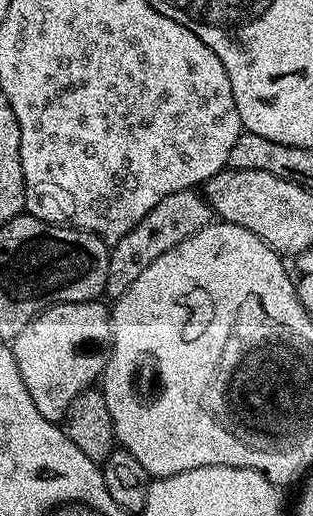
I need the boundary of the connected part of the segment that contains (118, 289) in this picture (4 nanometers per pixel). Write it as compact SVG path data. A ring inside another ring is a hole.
M188 188L175 194L167 194L163 202L158 202L152 210L147 210L143 222L123 234L123 238L119 238L117 243L110 247L104 295L110 296L110 301L115 302L123 294L127 294L139 274L143 274L143 270L147 270L147 266L151 266L151 262L155 262L159 254L167 254L167 250L179 246L179 242L191 238L191 234L203 230L203 226L210 224L214 216L213 209L200 191Z

